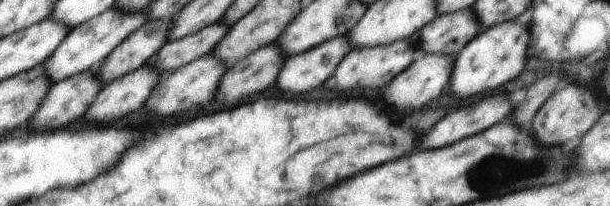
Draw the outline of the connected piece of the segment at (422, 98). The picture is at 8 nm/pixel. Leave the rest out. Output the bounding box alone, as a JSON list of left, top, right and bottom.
[383,54,454,110]

